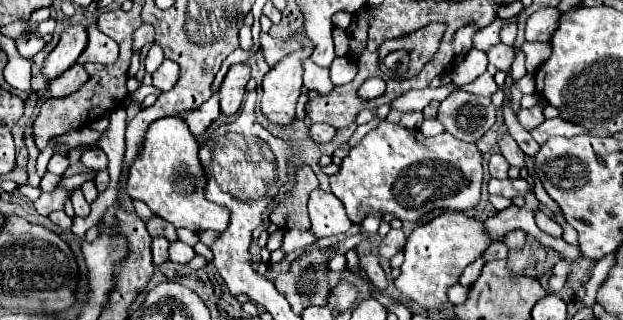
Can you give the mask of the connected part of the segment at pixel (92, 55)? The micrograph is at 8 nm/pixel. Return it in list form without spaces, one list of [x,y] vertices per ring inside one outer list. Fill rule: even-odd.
[[[92,24],[88,28],[88,46],[86,50],[80,54],[78,62],[86,64],[86,62],[100,62],[100,64],[114,64],[118,58],[118,44],[104,36],[96,24]]]

